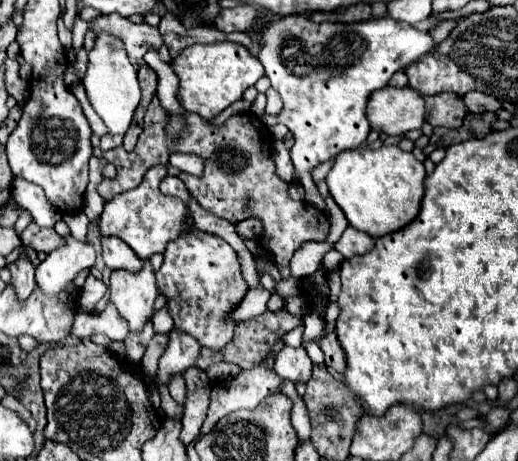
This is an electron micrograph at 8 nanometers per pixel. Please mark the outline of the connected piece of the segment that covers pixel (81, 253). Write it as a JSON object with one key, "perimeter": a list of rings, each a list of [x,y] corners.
{"perimeter":[[[72,234],[64,236],[64,244],[52,250],[36,268],[36,282],[46,294],[62,292],[80,270],[94,266],[94,248],[90,242],[80,242]]]}

